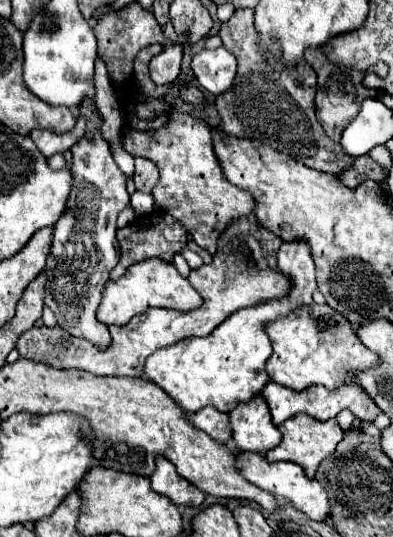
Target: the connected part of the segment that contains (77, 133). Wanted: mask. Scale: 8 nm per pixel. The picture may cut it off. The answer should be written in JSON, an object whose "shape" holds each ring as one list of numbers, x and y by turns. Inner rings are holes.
{"shape":[[79,115,77,127,73,131,65,134,56,134,51,131,31,131,31,139,35,141,35,145,41,149,41,153,45,157,51,157,55,153,63,153,67,151,71,145,75,145,81,139,81,131,87,131,87,117]]}

